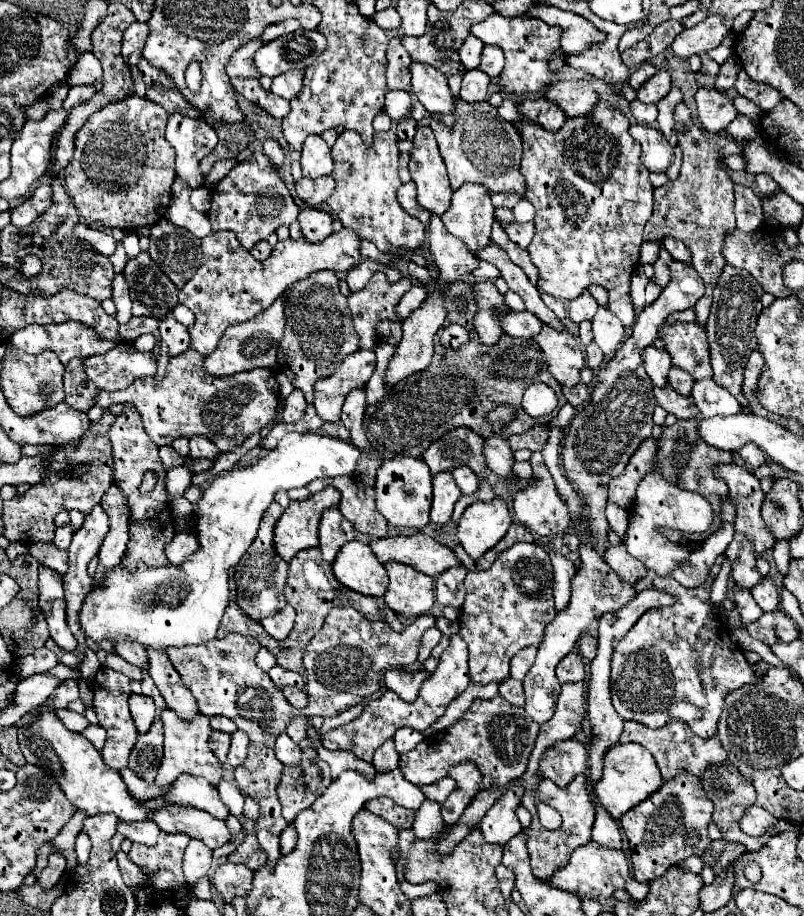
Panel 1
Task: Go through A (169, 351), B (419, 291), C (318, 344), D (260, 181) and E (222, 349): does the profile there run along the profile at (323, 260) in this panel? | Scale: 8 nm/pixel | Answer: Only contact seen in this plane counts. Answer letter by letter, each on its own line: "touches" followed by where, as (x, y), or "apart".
A: touches (189, 337)
B: apart
C: touches (320, 270)
D: touches (235, 237)
E: touches (244, 321)

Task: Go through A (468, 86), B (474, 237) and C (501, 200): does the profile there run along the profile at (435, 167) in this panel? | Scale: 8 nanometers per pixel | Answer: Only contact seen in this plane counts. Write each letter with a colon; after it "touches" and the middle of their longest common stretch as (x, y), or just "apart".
A: apart
B: touches (450, 203)
C: apart

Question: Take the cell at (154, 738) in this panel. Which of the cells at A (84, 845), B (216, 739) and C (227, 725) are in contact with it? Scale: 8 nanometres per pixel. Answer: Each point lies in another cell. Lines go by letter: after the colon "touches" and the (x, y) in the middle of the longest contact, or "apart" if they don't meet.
A: apart
B: apart
C: apart

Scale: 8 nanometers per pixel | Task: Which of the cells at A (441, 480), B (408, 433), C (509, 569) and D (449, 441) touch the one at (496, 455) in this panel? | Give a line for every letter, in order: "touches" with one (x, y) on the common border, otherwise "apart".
A: apart
B: touches (503, 436)
C: apart
D: touches (483, 454)

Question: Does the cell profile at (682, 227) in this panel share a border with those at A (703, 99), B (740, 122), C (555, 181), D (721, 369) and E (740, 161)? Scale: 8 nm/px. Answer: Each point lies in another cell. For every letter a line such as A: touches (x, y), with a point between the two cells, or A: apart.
A: touches (709, 130)
B: touches (731, 137)
C: touches (651, 214)
D: touches (712, 294)
E: touches (726, 157)

